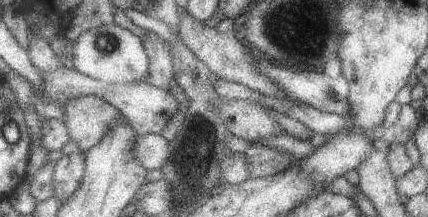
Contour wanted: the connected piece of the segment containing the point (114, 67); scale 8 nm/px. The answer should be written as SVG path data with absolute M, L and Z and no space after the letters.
M115 23L82 32L73 42L72 54L75 68L105 82L145 81L150 71L150 58L144 40Z

